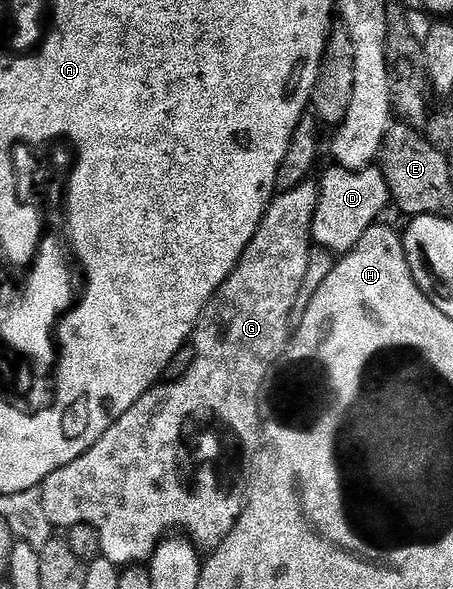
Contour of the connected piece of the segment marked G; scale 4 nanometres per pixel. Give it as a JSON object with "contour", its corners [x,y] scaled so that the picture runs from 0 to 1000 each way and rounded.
{"contour":[[[682,302],[671,312],[660,312],[649,323],[618,326],[600,334],[587,363],[578,370],[552,418],[543,418],[525,452],[508,465],[508,472],[499,472],[499,479],[490,479],[490,486],[468,503],[464,514],[446,526],[442,543],[433,550],[433,562],[419,572],[419,582],[433,596],[428,621],[419,621],[419,628],[411,628],[411,635],[400,645],[355,649],[322,669],[313,669],[313,676],[305,676],[305,683],[296,683],[296,689],[287,689],[287,696],[278,696],[278,703],[269,703],[269,710],[260,710],[252,716],[252,723],[243,723],[243,730],[234,730],[234,737],[225,737],[225,744],[216,744],[216,750],[208,750],[208,757],[199,757],[199,764],[190,764],[190,771],[163,778],[163,784],[137,791],[137,798],[119,798],[119,805],[110,805],[97,813],[86,832],[93,839],[93,859],[102,866],[102,879],[110,879],[117,898],[148,900],[174,890],[208,893],[208,900],[216,900],[225,920],[225,942],[260,961],[316,959],[336,949],[340,934],[351,927],[355,917],[391,900],[404,900],[415,915],[444,934],[483,930],[486,922],[508,907],[508,900],[517,900],[552,834],[552,808],[550,803],[547,808],[539,803],[539,786],[556,779],[563,783],[578,761],[583,744],[578,667],[585,664],[609,620],[618,616],[629,594],[636,593],[640,559],[647,555],[649,513],[658,506],[658,492],[667,492],[667,477],[675,474],[675,452],[684,452],[684,431],[693,424],[689,379],[693,363],[702,357],[704,334],[704,311],[689,302]]]}

